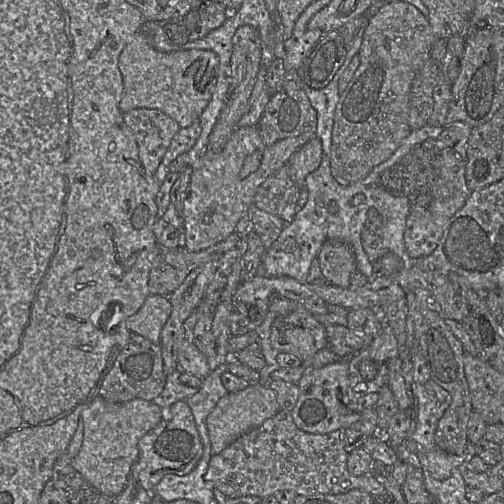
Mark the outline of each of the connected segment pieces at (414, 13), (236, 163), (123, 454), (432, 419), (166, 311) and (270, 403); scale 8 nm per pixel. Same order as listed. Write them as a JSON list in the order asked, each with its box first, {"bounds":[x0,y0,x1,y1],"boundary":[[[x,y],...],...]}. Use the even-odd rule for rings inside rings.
[{"bounds":[331,2,435,186],"boundary":[[[386,2],[369,17],[359,51],[360,65],[335,110],[331,173],[339,184],[348,186],[364,179],[410,134],[411,86],[430,58],[435,40],[428,18],[407,2]]]},{"bounds":[182,126,315,252],"boundary":[[[256,126],[236,128],[220,153],[204,153],[191,167],[190,182],[182,200],[184,247],[192,252],[207,249],[236,231],[239,220],[253,207],[259,186],[276,170],[288,163],[290,157],[315,134],[302,134],[266,146]],[[255,151],[262,152],[258,169],[247,177],[240,176],[244,159]]]},{"bounds":[72,398,165,497],"boundary":[[[94,398],[81,412],[84,435],[81,449],[72,458],[72,466],[97,490],[116,497],[124,489],[139,456],[139,441],[165,418],[165,411],[153,401],[133,399],[123,403]]]},{"bounds":[411,379,452,451],"boundary":[[[432,379],[425,383],[414,382],[417,397],[417,421],[411,438],[425,451],[436,448],[434,433],[439,419],[449,407],[452,397]]]},{"bounds":[126,294,172,344],"boundary":[[[150,294],[141,308],[126,320],[126,326],[132,333],[160,344],[161,331],[172,311],[167,296]]]},{"bounds":[206,384,280,454],"boundary":[[[250,384],[243,390],[228,392],[216,404],[206,419],[206,426],[211,443],[211,454],[222,452],[227,446],[244,433],[260,426],[264,421],[275,416],[280,410],[276,393],[268,384]]]}]

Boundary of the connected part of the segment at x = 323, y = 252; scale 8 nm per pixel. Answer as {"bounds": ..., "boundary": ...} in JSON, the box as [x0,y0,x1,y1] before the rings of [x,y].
{"bounds":[317,240,356,287],"boundary":[[[328,240],[323,244],[317,259],[327,283],[339,287],[349,286],[351,274],[356,270],[355,256],[349,245]]]}

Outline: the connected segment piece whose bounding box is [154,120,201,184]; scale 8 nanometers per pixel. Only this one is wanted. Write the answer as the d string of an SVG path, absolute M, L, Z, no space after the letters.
M195 121L191 126L180 128L173 137L163 159L154 174L155 179L161 184L169 173L169 165L181 154L187 153L196 143L201 133L200 121Z

